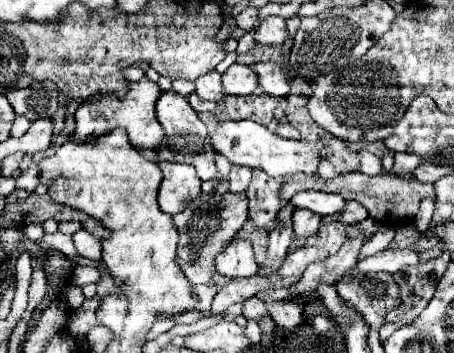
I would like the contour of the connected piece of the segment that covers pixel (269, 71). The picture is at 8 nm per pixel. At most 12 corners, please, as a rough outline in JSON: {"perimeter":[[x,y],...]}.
{"perimeter":[[256,63],[258,83],[270,97],[286,97],[290,81],[276,63]]}

